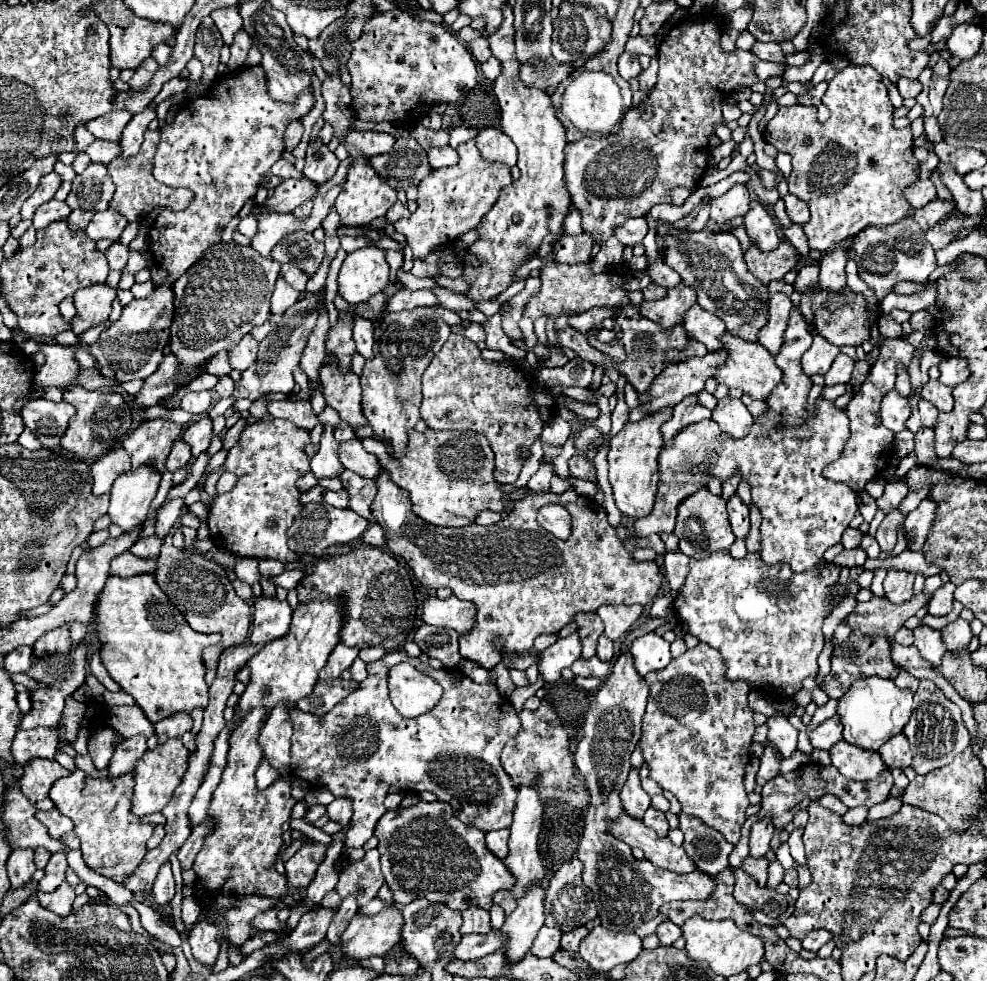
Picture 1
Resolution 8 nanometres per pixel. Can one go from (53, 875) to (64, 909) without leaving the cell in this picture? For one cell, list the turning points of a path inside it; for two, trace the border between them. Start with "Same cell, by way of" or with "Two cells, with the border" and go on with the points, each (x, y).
Two cells, with the border (37, 891), (53, 891), (54, 889), (57, 889), (65, 880)

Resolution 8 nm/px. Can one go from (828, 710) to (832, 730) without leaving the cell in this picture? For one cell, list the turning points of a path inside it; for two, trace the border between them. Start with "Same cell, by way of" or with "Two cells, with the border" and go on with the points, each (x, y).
Two cells, with the border (808, 735), (820, 723), (824, 723), (824, 721), (837, 715)

